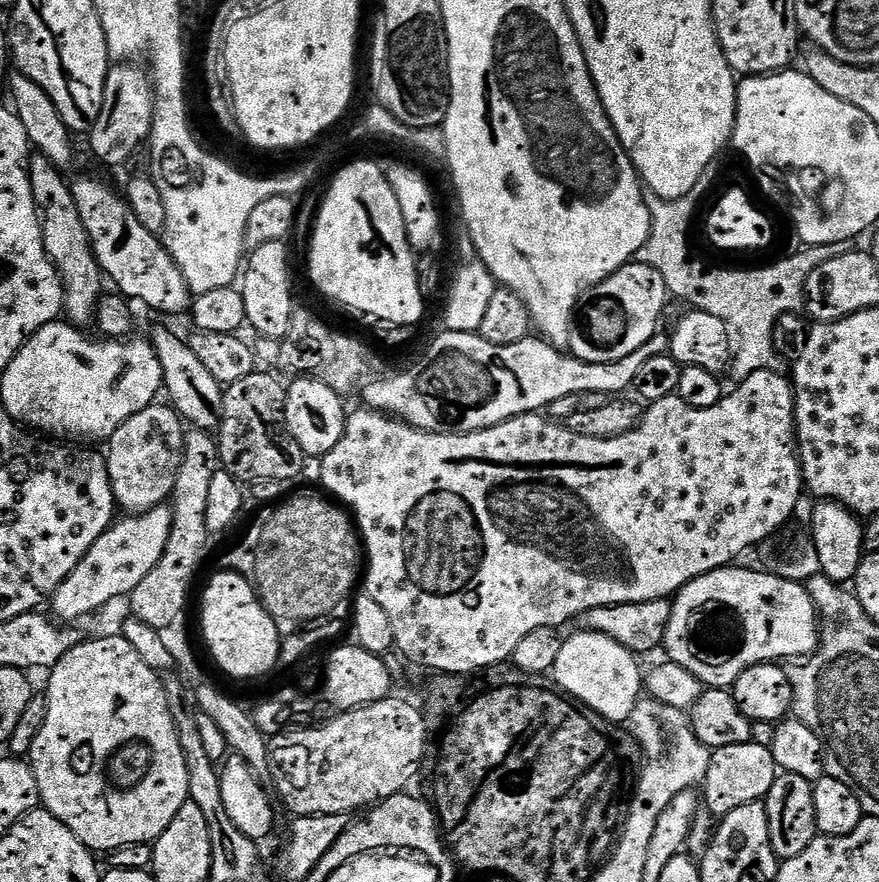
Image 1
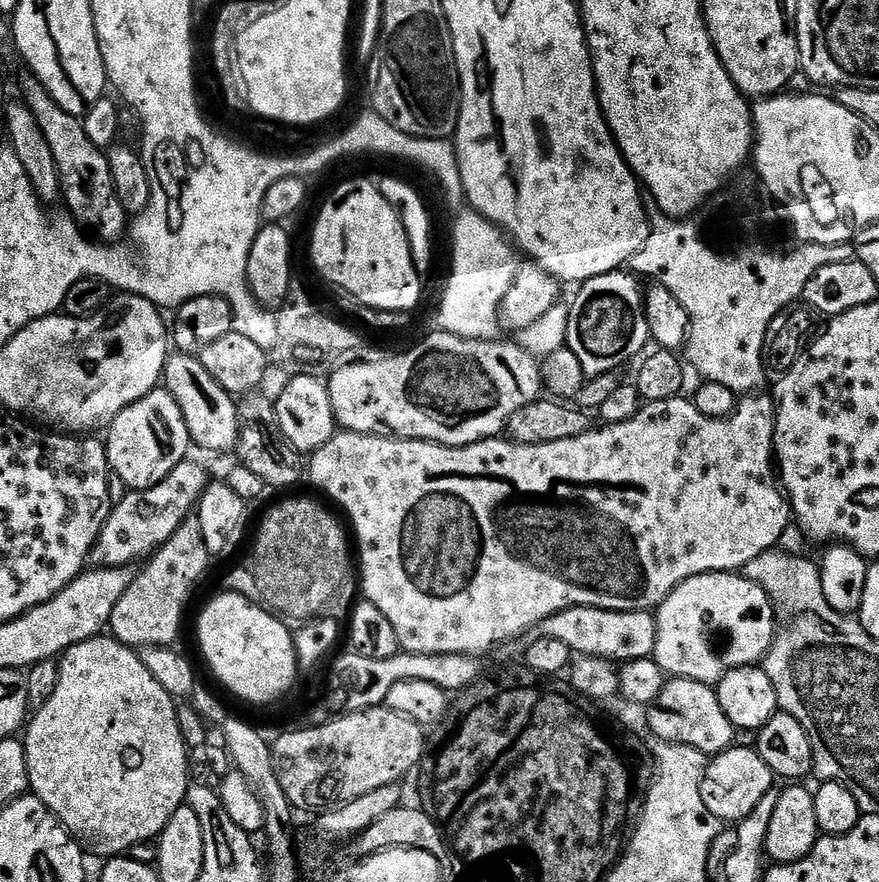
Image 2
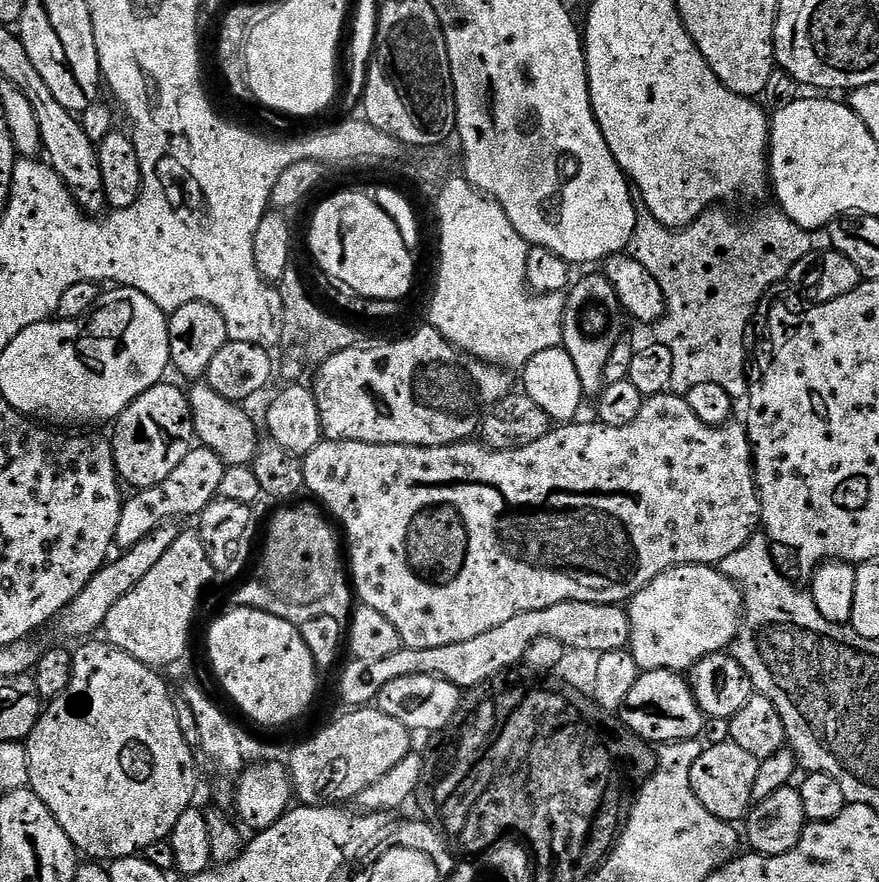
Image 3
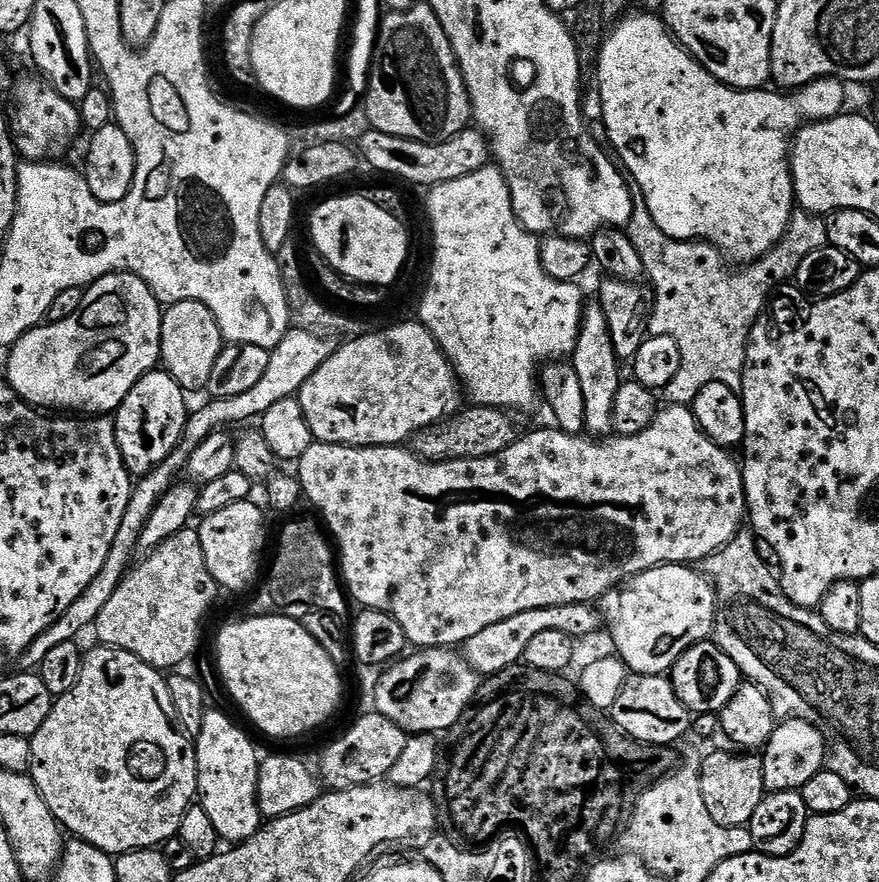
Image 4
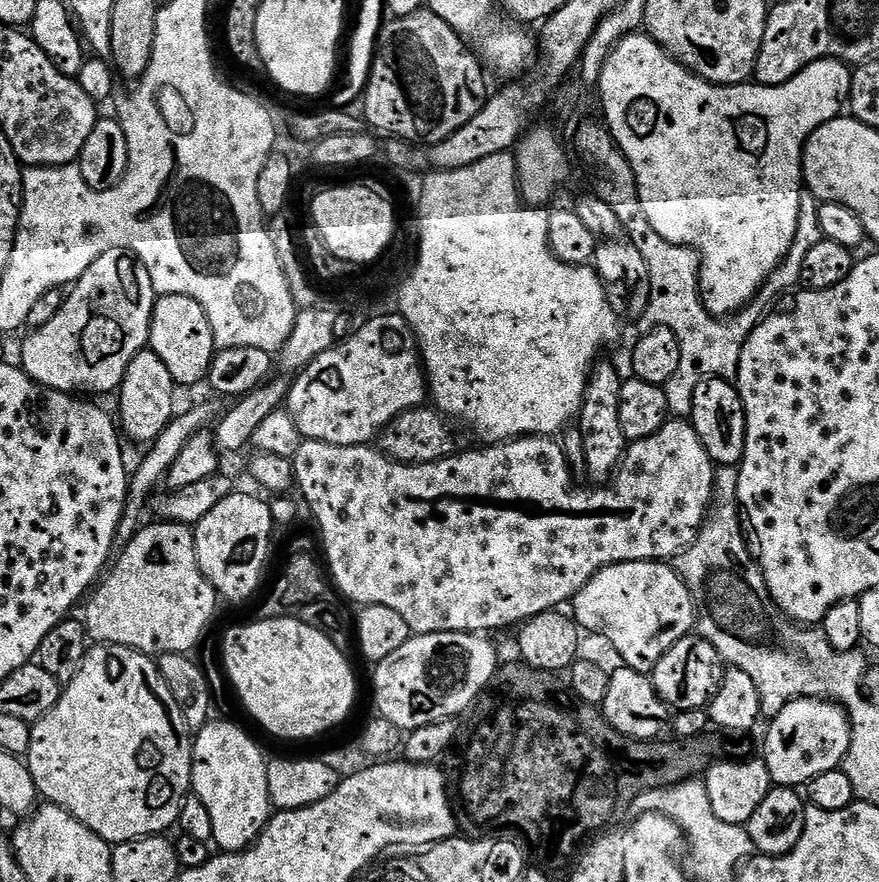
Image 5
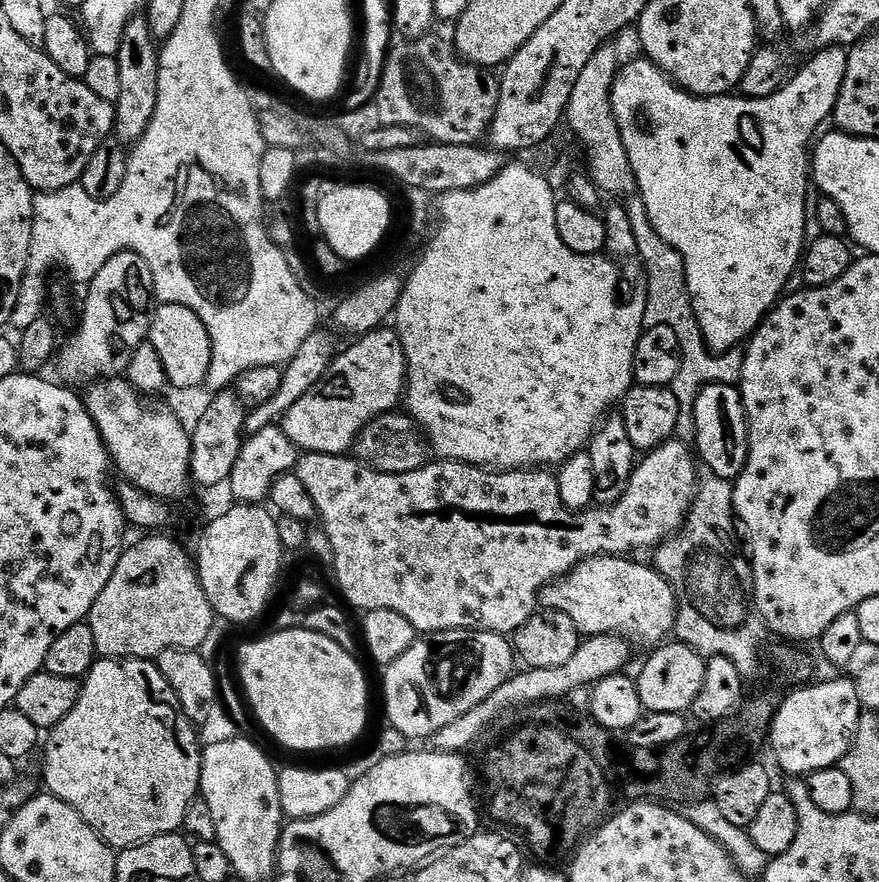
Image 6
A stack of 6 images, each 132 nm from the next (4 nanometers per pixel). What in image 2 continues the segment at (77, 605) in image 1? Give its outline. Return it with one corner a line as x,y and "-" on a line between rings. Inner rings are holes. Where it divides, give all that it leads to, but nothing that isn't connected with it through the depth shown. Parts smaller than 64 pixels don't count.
186,458
162,482
153,488
132,490
115,501
108,521
102,526
100,537
92,547
91,563
96,568
123,568
135,565
135,560
143,561
151,557
172,537
174,530
193,511
200,495
210,483
208,472
193,458

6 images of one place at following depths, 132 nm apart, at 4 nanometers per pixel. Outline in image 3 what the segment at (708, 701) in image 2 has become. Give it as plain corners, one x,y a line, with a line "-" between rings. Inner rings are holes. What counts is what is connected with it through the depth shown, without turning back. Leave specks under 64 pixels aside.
665,668
639,673
634,686
626,694
618,716
629,732
638,734
652,746
695,740
703,733
706,719
694,698
691,683
681,673

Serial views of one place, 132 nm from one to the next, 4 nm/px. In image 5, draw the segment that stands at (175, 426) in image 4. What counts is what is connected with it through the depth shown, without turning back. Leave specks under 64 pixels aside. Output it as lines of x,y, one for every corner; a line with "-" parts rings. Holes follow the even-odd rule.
150,350
137,354
124,375
124,383
118,389
118,397
120,396
118,420
126,436
128,431
130,439
137,440
140,444
151,445
165,435
170,428
168,423
176,412
176,391
178,385
172,379
170,370
166,370
166,362
162,362
158,354

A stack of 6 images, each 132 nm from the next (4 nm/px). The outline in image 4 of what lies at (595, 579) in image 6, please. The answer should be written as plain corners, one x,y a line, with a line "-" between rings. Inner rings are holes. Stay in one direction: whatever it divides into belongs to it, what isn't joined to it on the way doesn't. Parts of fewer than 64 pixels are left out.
660,564
632,577
619,590
610,591
602,597
602,616
606,628
612,632
617,644
616,656
624,661
629,673
638,676
671,673
672,667
687,648
713,635
716,626
716,589
707,575
699,576
694,569
682,564

